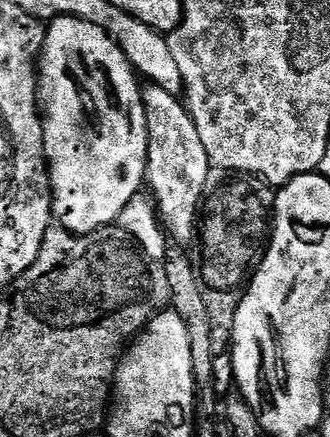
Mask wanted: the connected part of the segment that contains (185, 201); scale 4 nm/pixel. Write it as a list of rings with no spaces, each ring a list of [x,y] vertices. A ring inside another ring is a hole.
[[[152,84],[142,89],[147,128],[149,129],[149,169],[147,186],[155,199],[160,221],[174,243],[192,243],[203,195],[211,181],[211,163],[199,140],[193,117],[178,95]]]

